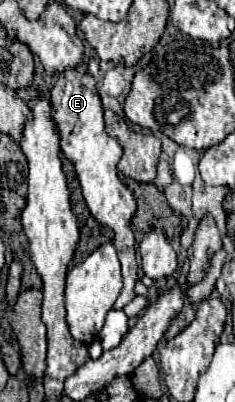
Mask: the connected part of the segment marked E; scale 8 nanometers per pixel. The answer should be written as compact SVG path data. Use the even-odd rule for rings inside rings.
M66 69L54 83L50 91L50 103L54 109L54 125L60 137L60 149L66 155L66 159L74 165L82 195L86 201L86 207L90 209L92 217L102 225L114 231L114 247L118 251L120 263L122 263L122 277L124 277L124 289L120 297L114 303L114 309L122 309L126 303L130 303L136 293L134 285L138 281L138 265L136 265L136 241L134 233L130 229L130 221L136 213L136 201L132 191L120 181L118 177L118 161L122 157L122 147L116 139L112 139L104 131L104 109L100 95L96 91L96 79L88 73L80 73L78 69Z

